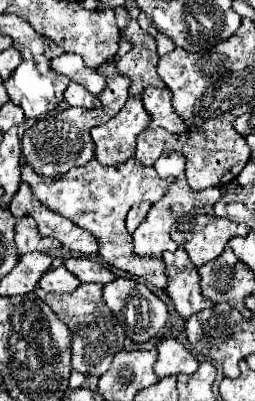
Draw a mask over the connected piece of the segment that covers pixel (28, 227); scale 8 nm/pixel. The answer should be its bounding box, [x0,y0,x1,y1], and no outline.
[16,217,60,255]

